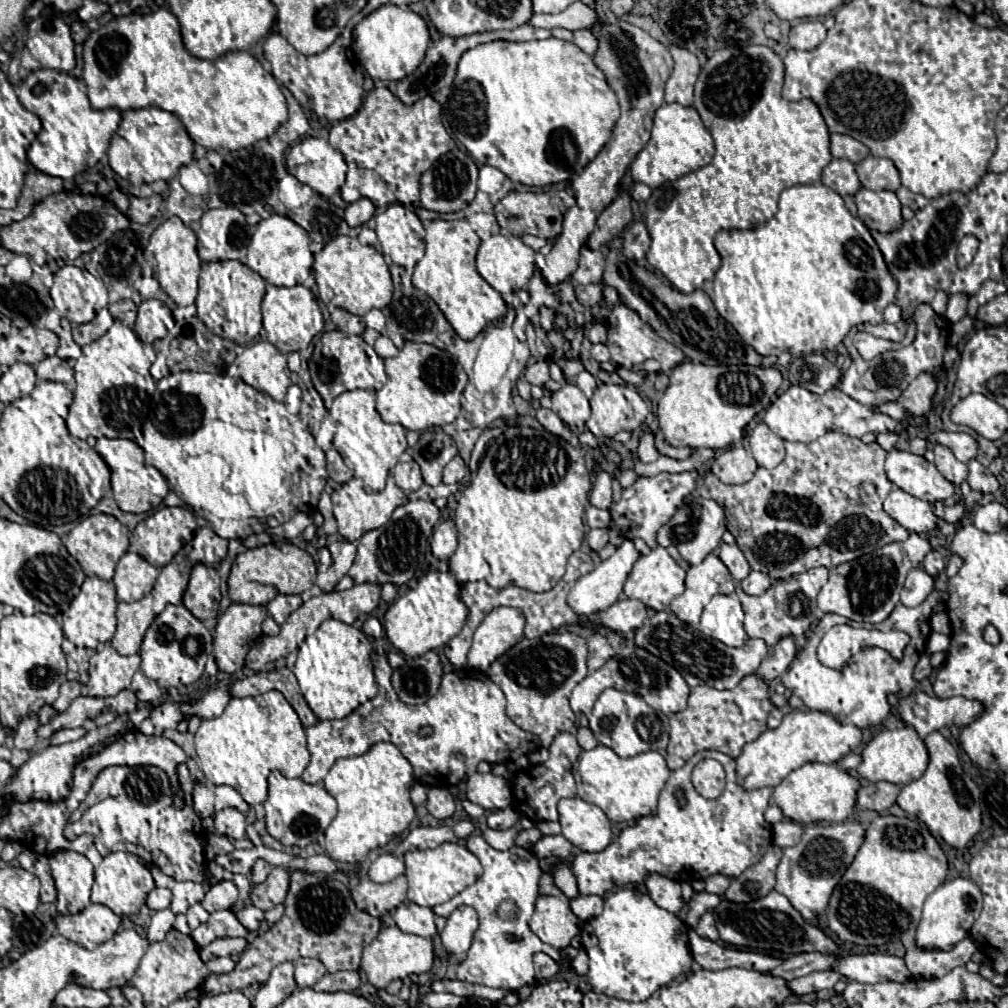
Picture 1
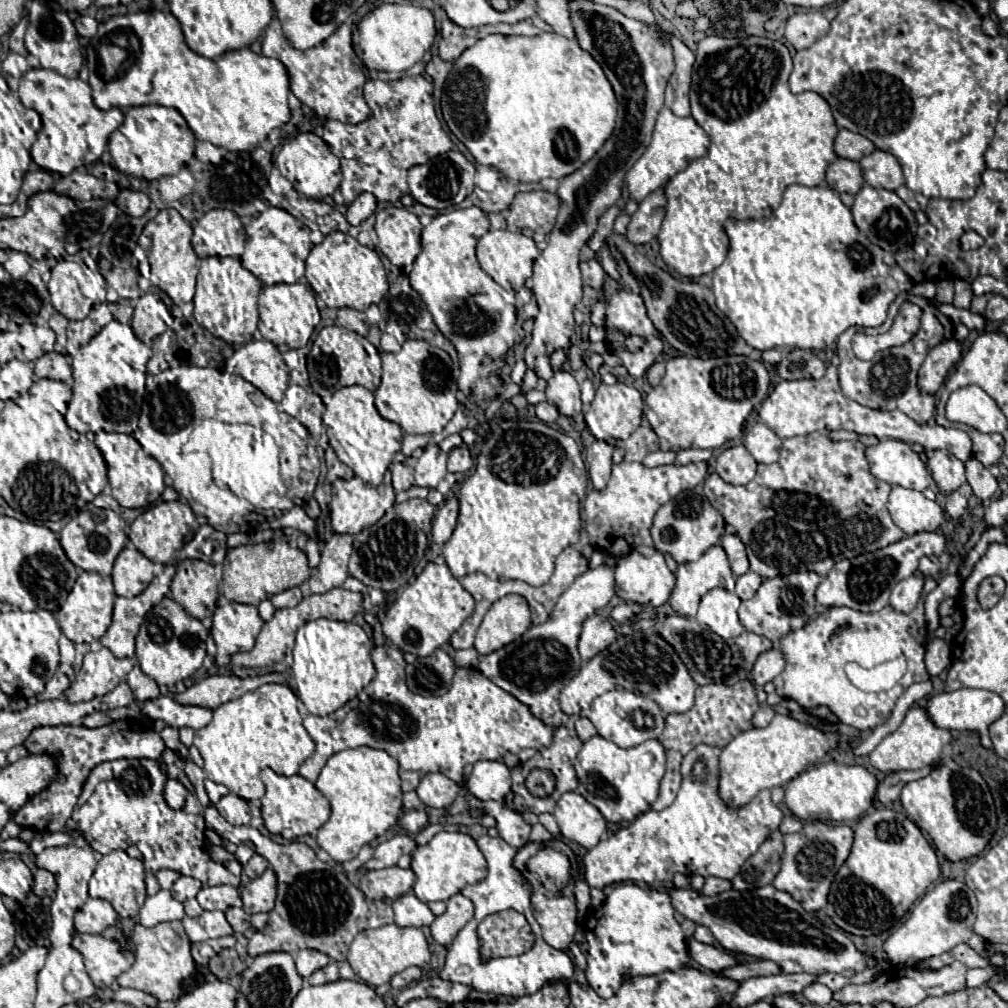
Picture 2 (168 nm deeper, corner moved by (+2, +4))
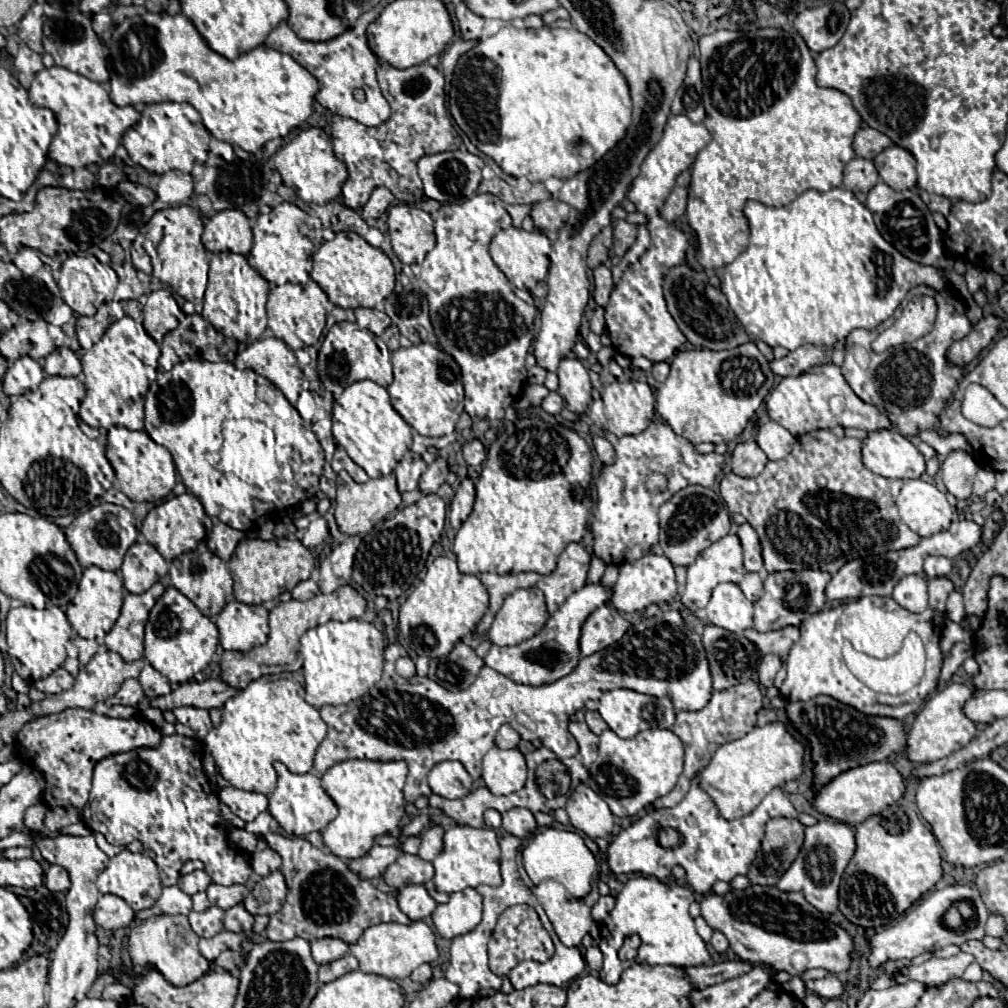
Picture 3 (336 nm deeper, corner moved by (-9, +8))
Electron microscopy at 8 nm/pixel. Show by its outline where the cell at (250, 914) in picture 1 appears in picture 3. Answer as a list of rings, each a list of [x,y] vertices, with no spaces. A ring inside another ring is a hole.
[[[238,904],[224,912],[224,928],[230,932],[250,932],[254,926],[254,916],[244,908],[244,904]]]

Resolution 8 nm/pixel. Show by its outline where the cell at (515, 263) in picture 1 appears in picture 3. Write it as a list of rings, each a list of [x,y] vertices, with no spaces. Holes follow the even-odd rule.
[[[514,226],[500,230],[490,242],[490,256],[492,256],[494,264],[506,274],[506,278],[516,288],[526,288],[526,290],[532,290],[538,282],[542,282],[546,278],[548,266],[550,266],[550,258],[548,258],[550,252],[552,252],[550,240],[544,234],[526,232],[522,228],[514,228]]]

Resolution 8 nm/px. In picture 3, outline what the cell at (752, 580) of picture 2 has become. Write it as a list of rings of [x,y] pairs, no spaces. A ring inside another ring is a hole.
[[[746,572],[740,588],[750,602],[756,602],[764,594],[764,580],[758,572]]]

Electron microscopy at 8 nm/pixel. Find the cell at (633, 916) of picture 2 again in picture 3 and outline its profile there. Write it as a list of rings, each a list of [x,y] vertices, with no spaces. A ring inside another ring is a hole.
[[[638,875],[630,878],[622,892],[616,896],[616,906],[612,908],[606,922],[600,924],[600,950],[603,954],[603,966],[600,970],[600,978],[606,984],[618,982],[622,972],[634,962],[650,965],[702,966],[710,960],[710,954],[706,950],[704,940],[694,930],[694,920],[688,914],[690,902],[694,902],[696,896],[686,886],[666,886],[654,876]],[[630,934],[638,934],[642,944],[638,948],[638,956],[634,960],[620,960],[618,950],[622,948],[624,940]]]

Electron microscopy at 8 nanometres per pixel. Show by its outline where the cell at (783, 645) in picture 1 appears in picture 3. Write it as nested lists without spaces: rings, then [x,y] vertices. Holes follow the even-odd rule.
[[[768,654],[762,658],[762,664],[758,666],[758,680],[770,688],[774,684],[774,676],[776,672],[782,668],[782,660],[776,654]]]

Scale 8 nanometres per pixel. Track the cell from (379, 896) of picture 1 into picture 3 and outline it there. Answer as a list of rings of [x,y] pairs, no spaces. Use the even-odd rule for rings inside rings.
[[[402,854],[392,866],[386,868],[382,874],[384,882],[394,888],[404,888],[410,884],[426,884],[428,880],[434,878],[434,866],[420,856],[410,856]]]

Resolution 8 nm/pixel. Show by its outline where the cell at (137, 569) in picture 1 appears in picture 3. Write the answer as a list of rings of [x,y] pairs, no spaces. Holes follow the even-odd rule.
[[[136,542],[126,552],[120,570],[124,588],[132,594],[142,594],[168,574],[168,562],[148,542]]]

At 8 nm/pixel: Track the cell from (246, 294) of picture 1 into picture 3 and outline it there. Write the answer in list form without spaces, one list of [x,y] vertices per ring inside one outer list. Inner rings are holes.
[[[206,250],[208,254],[208,288],[206,288],[206,296],[204,296],[204,310],[202,316],[224,336],[234,336],[238,342],[254,342],[258,340],[264,330],[266,330],[266,298],[268,298],[268,290],[270,284],[260,276],[258,270],[254,270],[246,256],[235,254],[234,252],[212,253]]]

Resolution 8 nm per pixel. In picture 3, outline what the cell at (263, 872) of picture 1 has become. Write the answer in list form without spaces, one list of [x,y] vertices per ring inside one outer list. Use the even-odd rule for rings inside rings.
[[[266,848],[266,850],[262,850],[262,852],[254,852],[254,854],[252,854],[252,870],[254,870],[256,874],[268,876],[270,872],[274,872],[274,870],[278,870],[278,868],[280,868],[280,856],[278,856],[274,850]]]

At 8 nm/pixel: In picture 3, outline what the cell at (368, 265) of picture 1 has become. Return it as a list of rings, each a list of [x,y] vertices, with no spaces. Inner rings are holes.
[[[338,232],[334,240],[324,242],[312,256],[314,268],[310,272],[312,280],[328,294],[330,302],[342,308],[372,308],[394,290],[394,266],[390,258],[380,250],[370,246],[362,236],[354,232]]]

